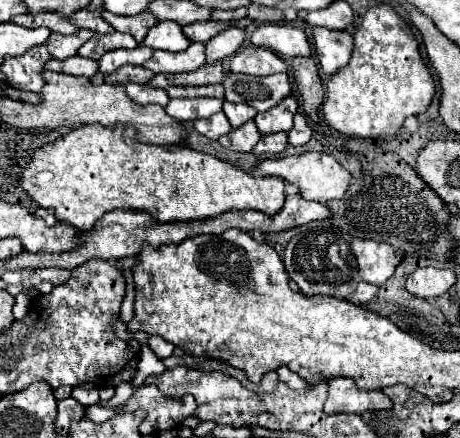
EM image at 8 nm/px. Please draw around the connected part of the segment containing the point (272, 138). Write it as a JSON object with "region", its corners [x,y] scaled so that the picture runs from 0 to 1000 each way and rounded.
{"region":[[[589,304],[572,308],[563,326],[550,336],[550,349],[611,349],[624,331],[624,304]]]}

